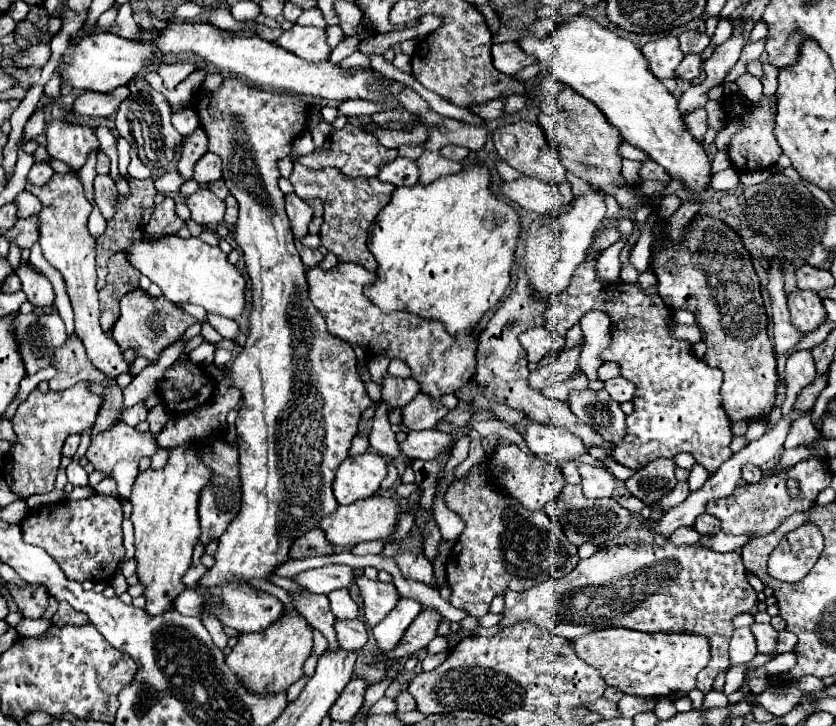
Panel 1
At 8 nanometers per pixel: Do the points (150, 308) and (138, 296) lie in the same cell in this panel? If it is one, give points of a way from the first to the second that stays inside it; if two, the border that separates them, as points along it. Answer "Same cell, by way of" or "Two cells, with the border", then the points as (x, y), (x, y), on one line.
Same cell, by way of (142, 302)

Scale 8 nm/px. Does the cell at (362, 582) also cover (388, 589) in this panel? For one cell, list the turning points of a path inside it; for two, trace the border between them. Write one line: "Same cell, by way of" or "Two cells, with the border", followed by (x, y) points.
Same cell, by way of (376, 600)

